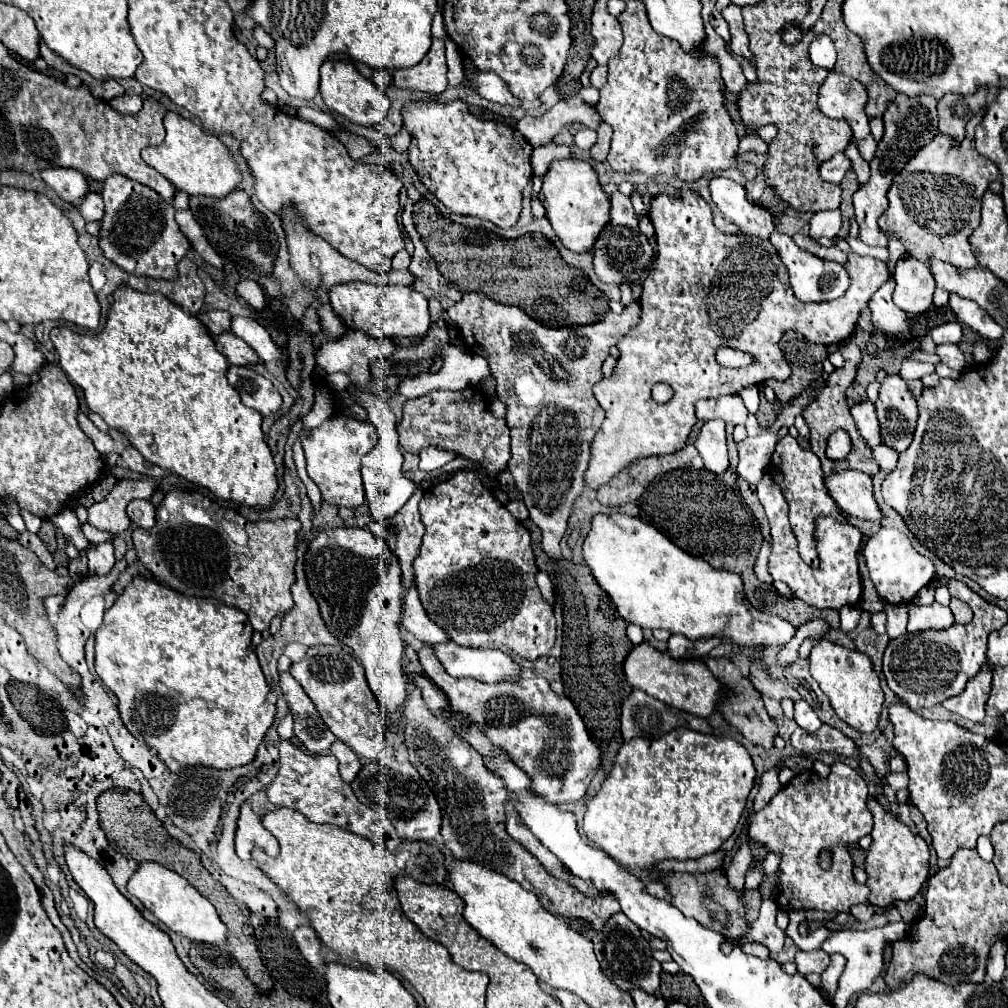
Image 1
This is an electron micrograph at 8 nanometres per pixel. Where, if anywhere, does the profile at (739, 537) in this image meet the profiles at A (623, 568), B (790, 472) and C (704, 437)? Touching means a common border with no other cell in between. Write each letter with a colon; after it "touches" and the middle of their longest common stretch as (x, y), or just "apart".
A: touches (704, 560)
B: apart
C: touches (715, 472)

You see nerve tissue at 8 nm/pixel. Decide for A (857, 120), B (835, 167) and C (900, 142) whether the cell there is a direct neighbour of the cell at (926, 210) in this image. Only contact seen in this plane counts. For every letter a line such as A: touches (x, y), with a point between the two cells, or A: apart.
A: apart
B: apart
C: touches (893, 180)

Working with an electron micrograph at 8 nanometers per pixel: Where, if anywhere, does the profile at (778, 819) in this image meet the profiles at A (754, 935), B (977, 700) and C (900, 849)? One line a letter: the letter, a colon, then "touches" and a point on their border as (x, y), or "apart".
A: touches (775, 892)
B: apart
C: touches (871, 813)

